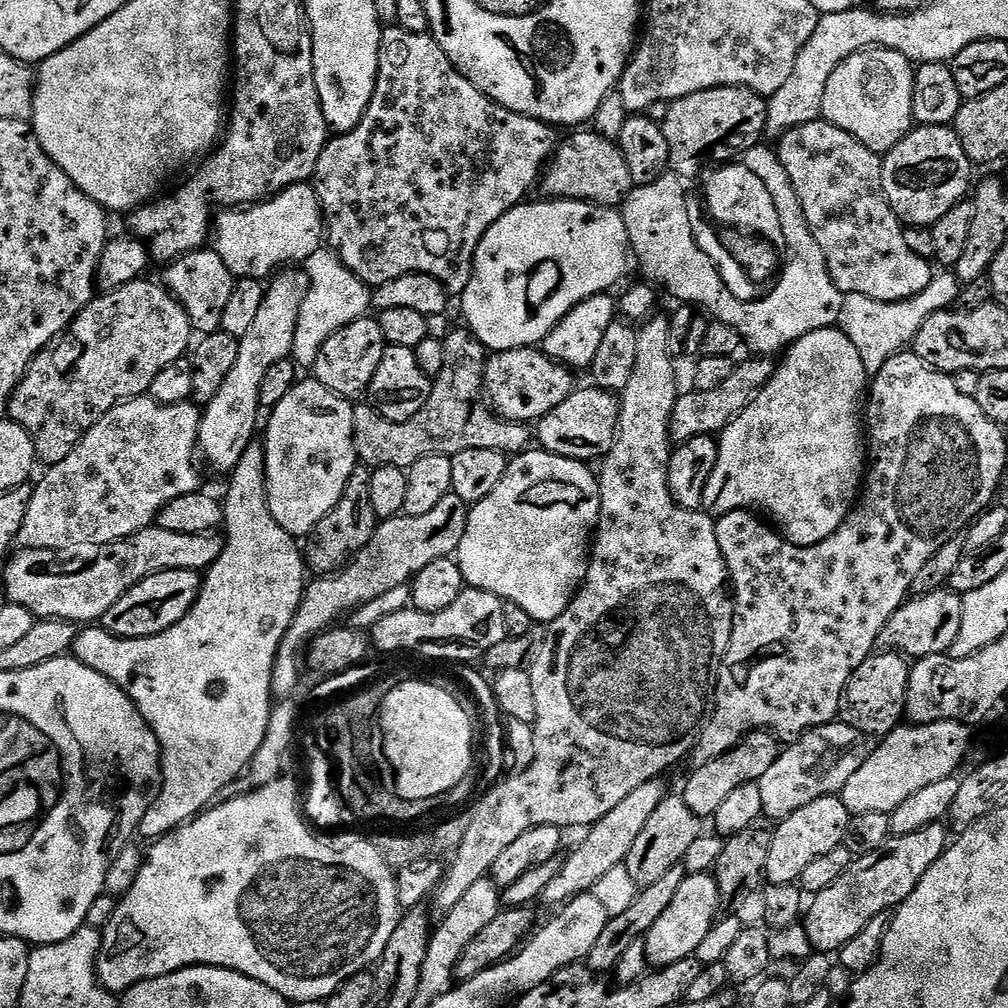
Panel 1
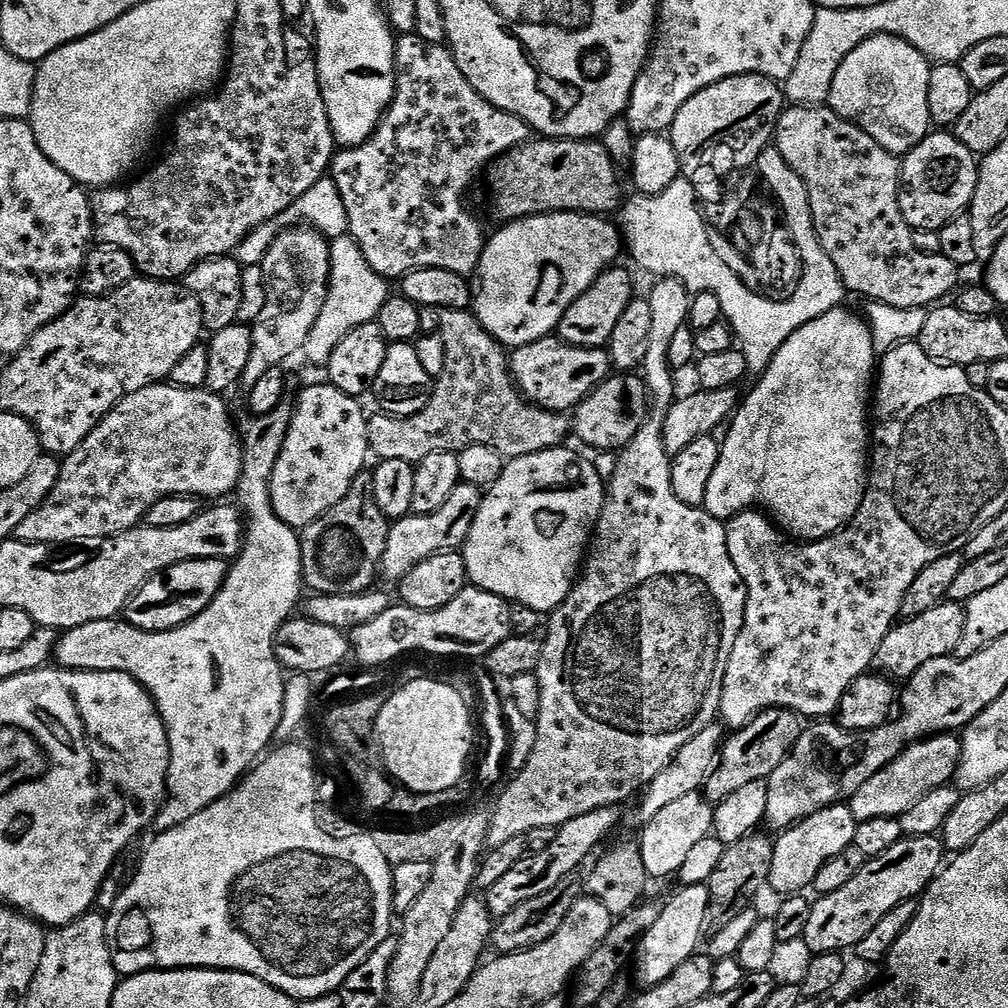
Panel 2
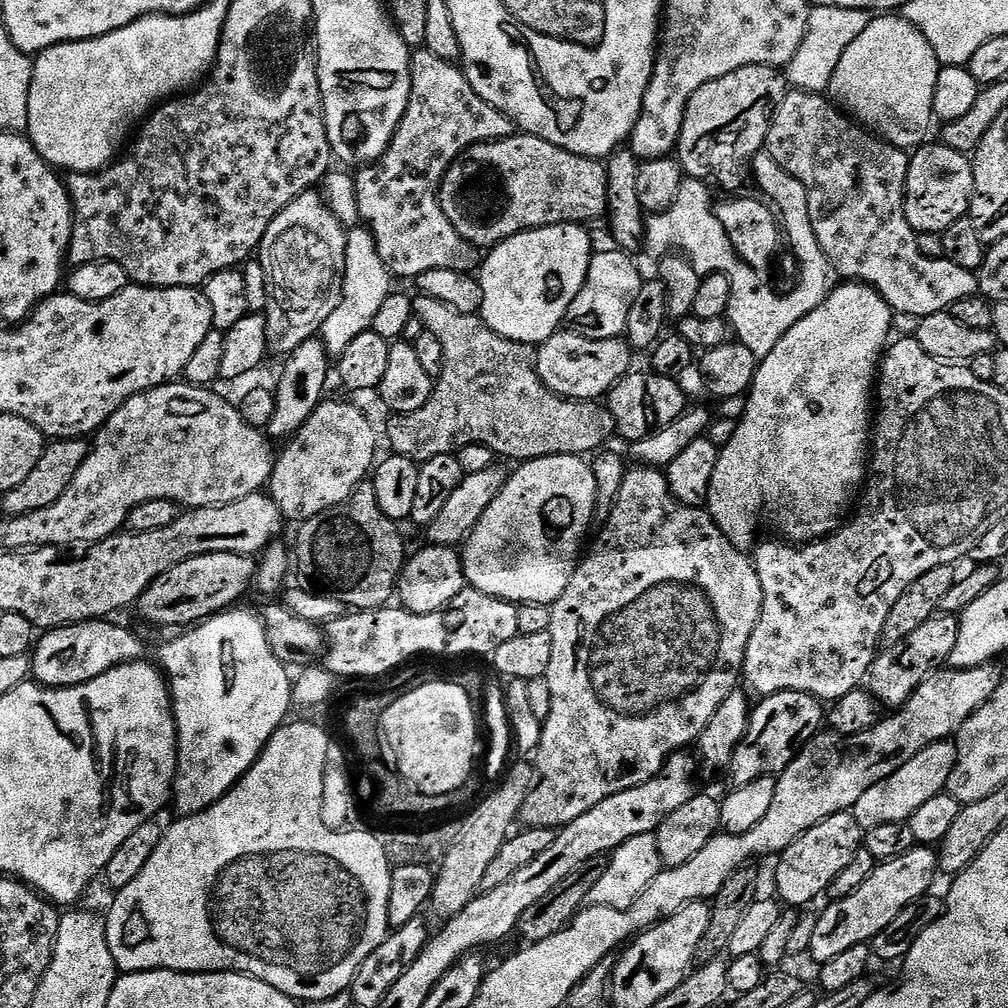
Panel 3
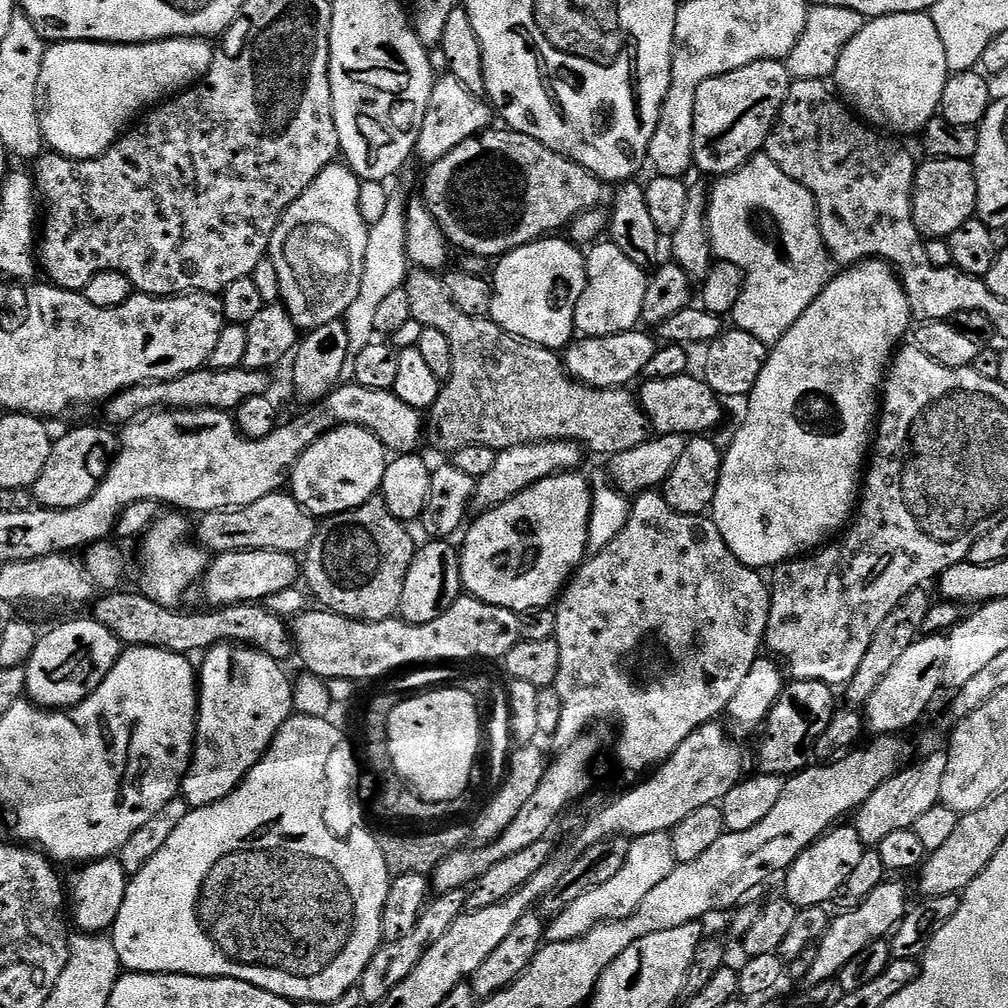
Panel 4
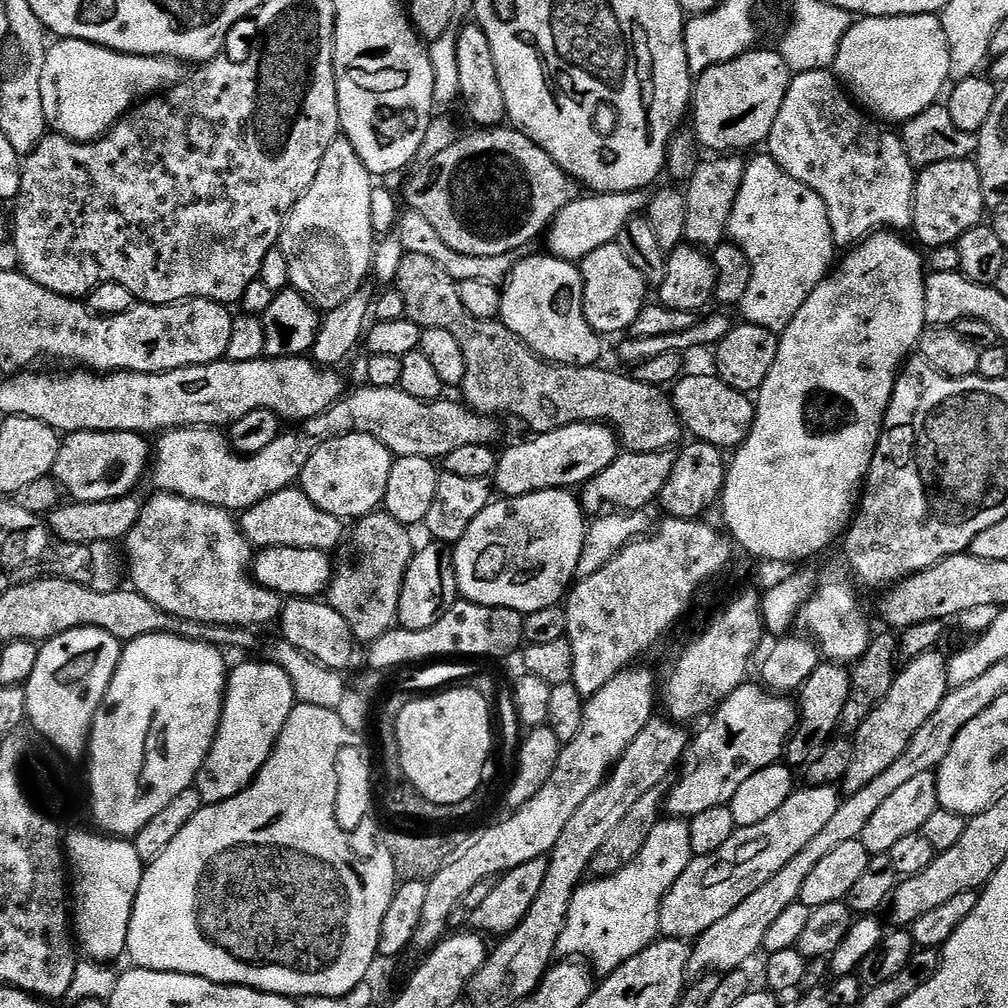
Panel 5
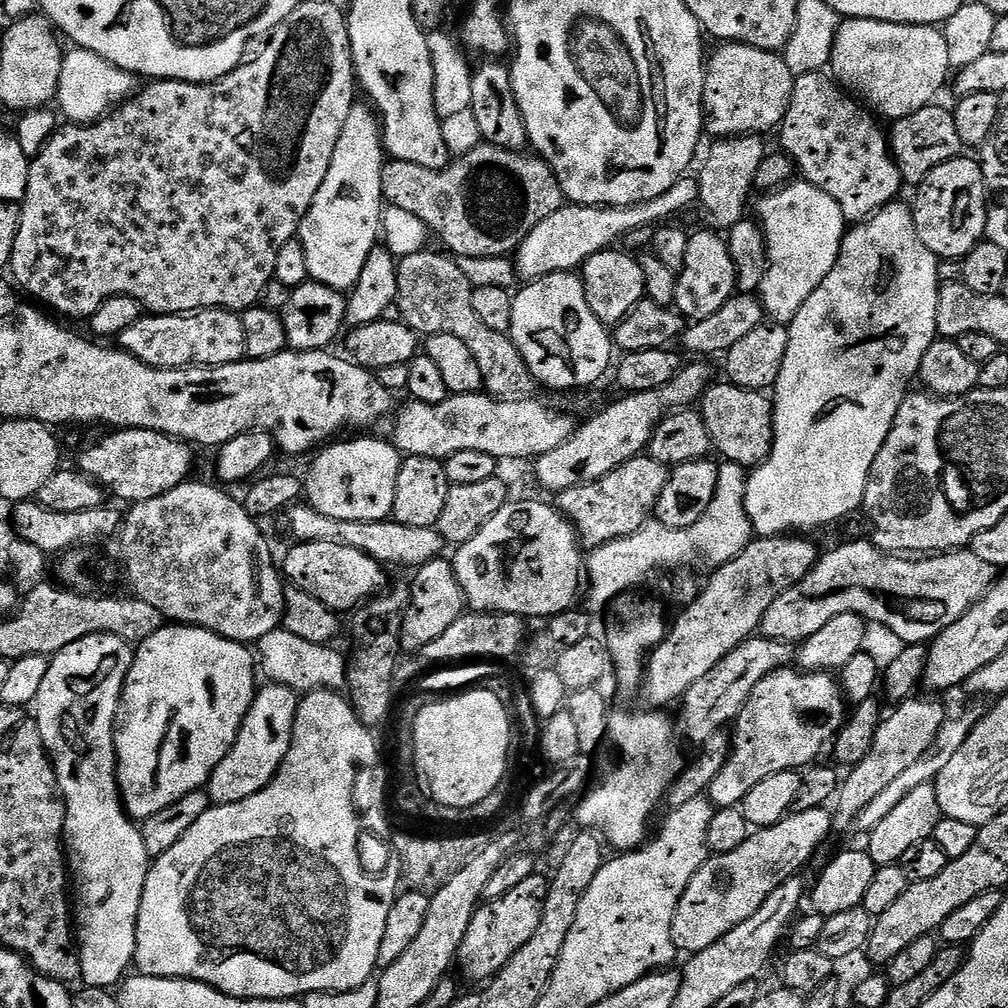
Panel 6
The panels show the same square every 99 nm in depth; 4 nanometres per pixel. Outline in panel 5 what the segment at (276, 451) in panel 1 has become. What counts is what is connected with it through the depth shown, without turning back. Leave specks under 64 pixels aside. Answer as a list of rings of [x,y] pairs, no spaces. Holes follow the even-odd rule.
[[[367,434],[335,436],[332,440],[317,443],[304,461],[300,472],[299,487],[326,514],[341,518],[369,516],[384,503],[386,482],[392,469],[393,454],[378,442],[378,438]]]

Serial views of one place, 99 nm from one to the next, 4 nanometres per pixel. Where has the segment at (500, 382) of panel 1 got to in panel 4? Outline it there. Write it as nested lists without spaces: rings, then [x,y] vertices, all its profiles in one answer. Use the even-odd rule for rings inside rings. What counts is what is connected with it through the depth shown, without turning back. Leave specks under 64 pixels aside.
[[[640,331],[573,339],[562,352],[564,368],[572,375],[572,379],[591,388],[622,388],[631,385],[631,380],[639,381],[643,377],[646,362],[650,362],[654,351],[651,338]]]

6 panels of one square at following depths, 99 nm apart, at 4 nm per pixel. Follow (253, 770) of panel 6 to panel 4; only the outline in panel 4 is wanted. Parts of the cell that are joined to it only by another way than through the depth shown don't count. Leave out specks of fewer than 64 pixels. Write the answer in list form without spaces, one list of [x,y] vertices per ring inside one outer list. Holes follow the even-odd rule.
[[[213,644],[203,653],[204,665],[198,668],[198,707],[196,710],[196,745],[192,747],[192,765],[184,776],[183,791],[200,792],[200,804],[216,804],[236,789],[249,770],[268,751],[277,730],[293,715],[293,681],[283,672],[281,661],[262,654],[256,648],[238,644]]]

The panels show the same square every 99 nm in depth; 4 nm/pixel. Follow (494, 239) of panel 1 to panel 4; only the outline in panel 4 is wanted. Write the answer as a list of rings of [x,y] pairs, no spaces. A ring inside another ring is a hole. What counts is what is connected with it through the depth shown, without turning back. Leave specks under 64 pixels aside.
[[[545,238],[512,248],[495,261],[490,276],[490,316],[504,332],[519,340],[528,340],[543,348],[563,350],[574,339],[574,310],[586,286],[588,265],[585,253],[571,239],[556,239],[560,238]]]

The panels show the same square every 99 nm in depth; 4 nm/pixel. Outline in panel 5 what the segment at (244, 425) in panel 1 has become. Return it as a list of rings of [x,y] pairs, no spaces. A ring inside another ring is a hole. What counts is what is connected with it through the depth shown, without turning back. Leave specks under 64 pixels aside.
[[[337,138],[332,145],[326,150],[326,154],[315,169],[316,177],[311,186],[300,196],[299,202],[289,210],[284,216],[284,225],[280,231],[278,241],[278,249],[285,256],[286,270],[288,271],[288,283],[295,288],[297,292],[308,297],[313,308],[317,310],[331,310],[336,308],[346,298],[361,289],[360,282],[369,274],[372,266],[372,257],[374,255],[374,231],[371,226],[370,216],[370,200],[371,192],[374,187],[374,177],[371,172],[366,170],[366,166],[362,166],[362,162],[358,158],[358,154],[354,150],[354,146],[350,146],[350,142],[343,138]]]

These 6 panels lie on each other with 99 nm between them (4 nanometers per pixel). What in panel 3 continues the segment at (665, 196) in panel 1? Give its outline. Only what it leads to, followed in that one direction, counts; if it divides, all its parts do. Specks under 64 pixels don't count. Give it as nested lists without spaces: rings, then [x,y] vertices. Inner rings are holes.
[[[764,150],[752,160],[750,172],[754,180],[756,176],[755,187],[759,191],[766,191],[772,199],[772,206],[782,214],[782,222],[787,232],[791,233],[800,260],[804,263],[803,283],[800,283],[799,291],[794,296],[775,299],[772,295],[756,289],[756,279],[752,272],[736,262],[736,250],[727,242],[724,224],[714,211],[714,204],[712,208],[713,193],[709,185],[703,184],[701,180],[684,178],[673,204],[661,214],[647,217],[646,248],[656,258],[663,258],[669,253],[686,256],[701,277],[716,273],[727,276],[730,282],[730,298],[726,319],[735,339],[742,346],[746,346],[746,350],[750,350],[750,354],[754,354],[757,361],[762,361],[768,357],[770,350],[774,350],[774,346],[778,346],[790,326],[806,318],[810,310],[824,304],[834,287],[834,273],[822,246],[818,246],[818,238],[810,222],[808,195],[802,182],[786,174],[786,170],[782,170],[782,166],[778,166],[778,162],[774,162],[774,158],[770,158]]]

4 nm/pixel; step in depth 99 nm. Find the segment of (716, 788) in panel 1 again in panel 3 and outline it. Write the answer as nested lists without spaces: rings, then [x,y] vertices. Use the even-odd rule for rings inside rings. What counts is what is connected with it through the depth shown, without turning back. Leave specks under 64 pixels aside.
[[[779,692],[773,696],[763,697],[759,701],[760,705],[751,709],[748,718],[748,729],[742,738],[742,742],[734,750],[732,760],[729,762],[726,775],[728,775],[728,788],[738,789],[764,777],[777,777],[794,762],[801,752],[805,751],[817,739],[816,731],[826,724],[826,708],[821,701],[808,694],[801,692]]]

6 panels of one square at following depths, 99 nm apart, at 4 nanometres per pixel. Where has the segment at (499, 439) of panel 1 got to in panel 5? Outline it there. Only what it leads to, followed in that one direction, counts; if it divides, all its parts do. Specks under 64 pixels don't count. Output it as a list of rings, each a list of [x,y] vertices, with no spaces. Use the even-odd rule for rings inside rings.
[[[405,254],[398,266],[394,288],[402,294],[407,319],[412,320],[422,330],[447,330],[458,340],[462,358],[466,360],[465,374],[458,385],[458,391],[464,395],[461,396],[463,403],[472,411],[493,418],[513,416],[514,419],[521,420],[532,434],[558,430],[562,426],[578,423],[603,424],[611,429],[624,452],[663,452],[671,449],[671,444],[681,443],[682,426],[672,409],[669,397],[661,389],[646,382],[638,382],[635,375],[623,376],[620,372],[611,372],[608,368],[600,368],[601,366],[553,364],[540,359],[499,319],[479,320],[471,316],[466,306],[458,302],[456,284],[449,279],[444,268],[436,266],[433,259],[421,254]]]

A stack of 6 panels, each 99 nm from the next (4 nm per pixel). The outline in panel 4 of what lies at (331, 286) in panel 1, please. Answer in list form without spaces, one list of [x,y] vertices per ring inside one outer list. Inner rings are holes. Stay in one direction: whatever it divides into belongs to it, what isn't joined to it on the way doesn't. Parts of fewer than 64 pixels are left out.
[[[393,191],[388,197],[386,212],[378,222],[368,229],[368,240],[364,244],[364,266],[360,269],[360,282],[356,285],[356,297],[342,317],[348,328],[348,346],[353,353],[360,352],[362,346],[373,343],[374,313],[380,303],[390,294],[401,291],[408,279],[410,265],[404,253],[404,221],[406,219],[406,196]]]

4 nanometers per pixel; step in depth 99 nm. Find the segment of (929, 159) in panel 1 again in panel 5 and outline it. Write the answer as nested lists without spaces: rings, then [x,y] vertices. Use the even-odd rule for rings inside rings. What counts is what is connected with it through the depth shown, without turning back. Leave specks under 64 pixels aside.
[[[971,159],[951,160],[950,162],[938,162],[929,168],[919,169],[916,178],[916,193],[912,199],[912,227],[911,231],[916,232],[918,239],[924,243],[925,249],[955,244],[966,230],[977,227],[980,220],[986,215],[984,206],[984,195],[982,194],[982,182],[980,171],[976,169]]]

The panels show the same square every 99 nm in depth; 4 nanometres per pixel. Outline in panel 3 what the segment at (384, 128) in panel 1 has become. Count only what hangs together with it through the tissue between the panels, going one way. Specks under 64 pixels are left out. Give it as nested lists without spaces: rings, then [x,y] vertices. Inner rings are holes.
[[[427,50],[412,52],[412,93],[406,114],[386,154],[374,164],[361,167],[355,173],[357,204],[360,219],[376,240],[378,254],[393,277],[418,278],[430,270],[458,270],[475,273],[482,264],[482,252],[476,245],[466,242],[450,222],[440,201],[440,183],[452,165],[476,144],[491,140],[504,140],[517,135],[512,119],[499,112],[490,102],[483,100],[470,86],[463,71],[453,61],[438,58]]]

